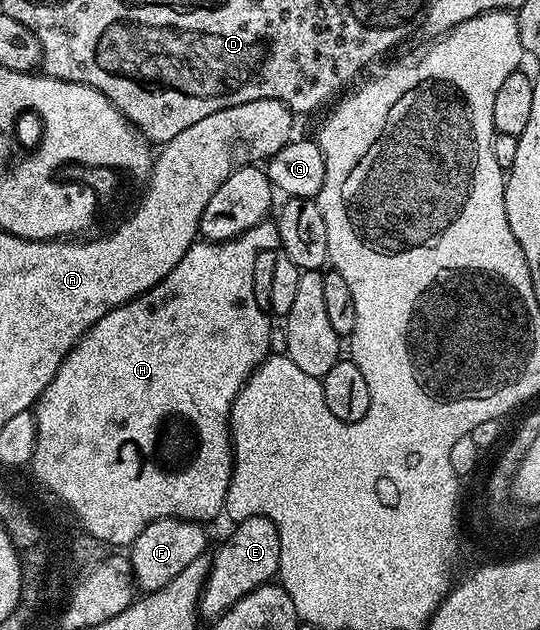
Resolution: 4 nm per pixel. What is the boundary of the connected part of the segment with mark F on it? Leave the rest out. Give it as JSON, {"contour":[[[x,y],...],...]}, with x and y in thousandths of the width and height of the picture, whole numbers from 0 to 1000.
{"contour":[[[304,821],[270,837],[248,856],[235,878],[252,933],[263,943],[294,938],[294,932],[309,932],[309,925],[346,900],[346,894],[361,894],[361,887],[381,883],[387,852],[380,840],[370,827],[341,827],[330,821]]]}

